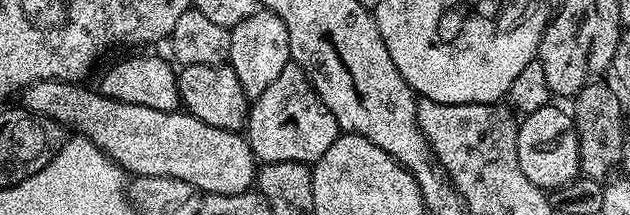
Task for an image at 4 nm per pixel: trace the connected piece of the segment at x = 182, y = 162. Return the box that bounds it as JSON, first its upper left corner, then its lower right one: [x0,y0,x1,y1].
[18,80,258,196]

